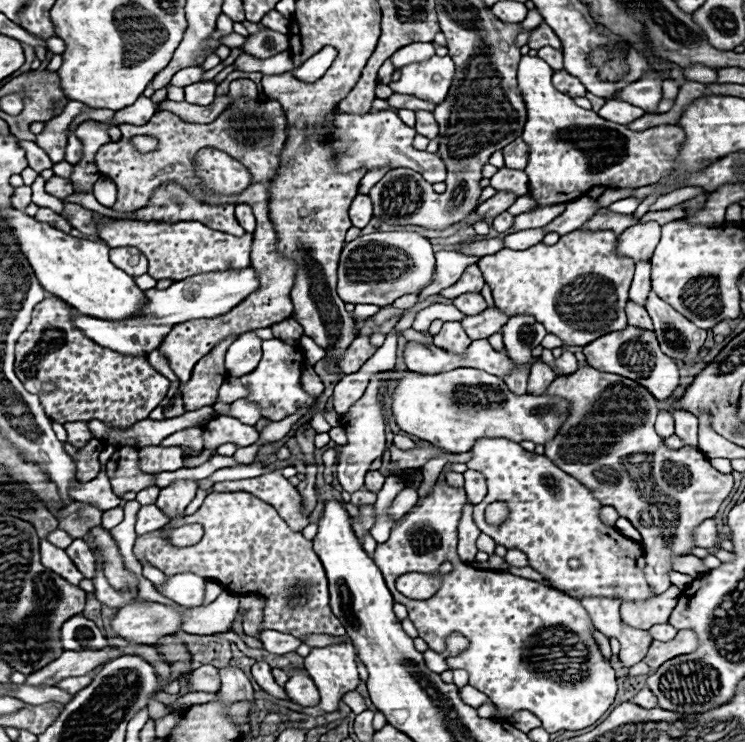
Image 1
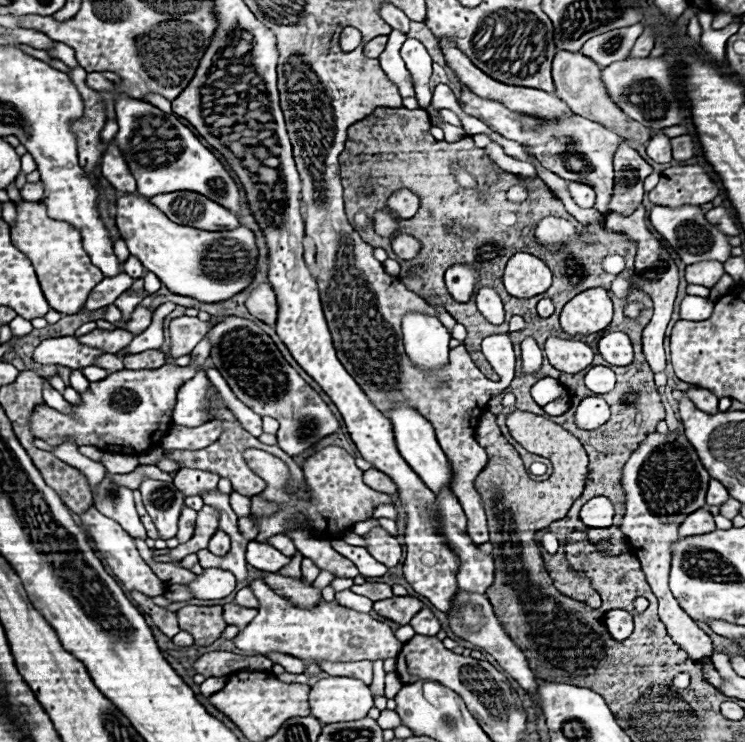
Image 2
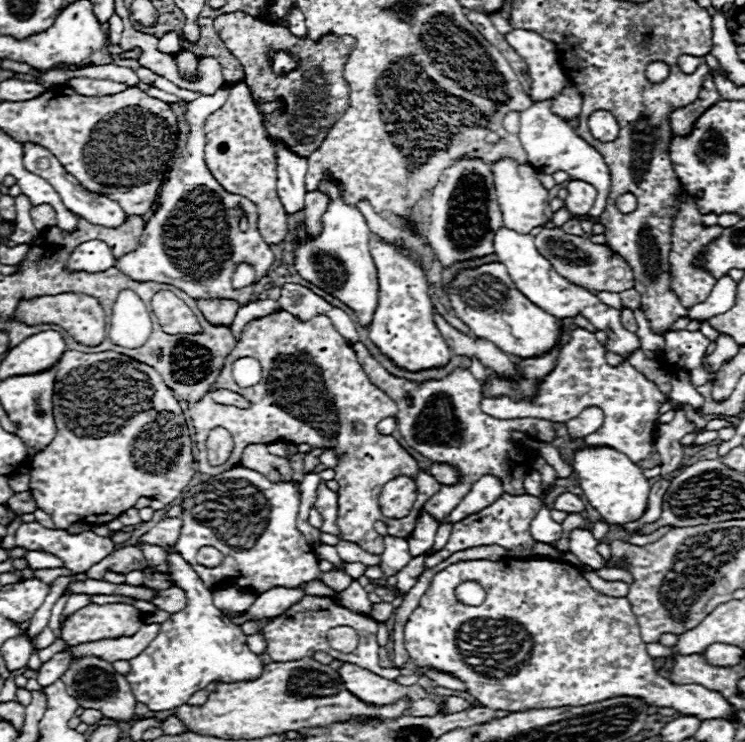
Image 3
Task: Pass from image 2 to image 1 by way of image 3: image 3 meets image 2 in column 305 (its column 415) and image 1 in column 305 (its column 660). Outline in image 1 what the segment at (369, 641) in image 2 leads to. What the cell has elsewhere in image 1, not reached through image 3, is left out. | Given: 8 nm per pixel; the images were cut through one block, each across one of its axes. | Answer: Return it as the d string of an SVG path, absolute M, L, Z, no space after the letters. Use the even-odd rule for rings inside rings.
M296 672L288 678L286 686L284 686L288 698L300 706L316 706L320 702L320 694L316 684L304 676L302 672Z

